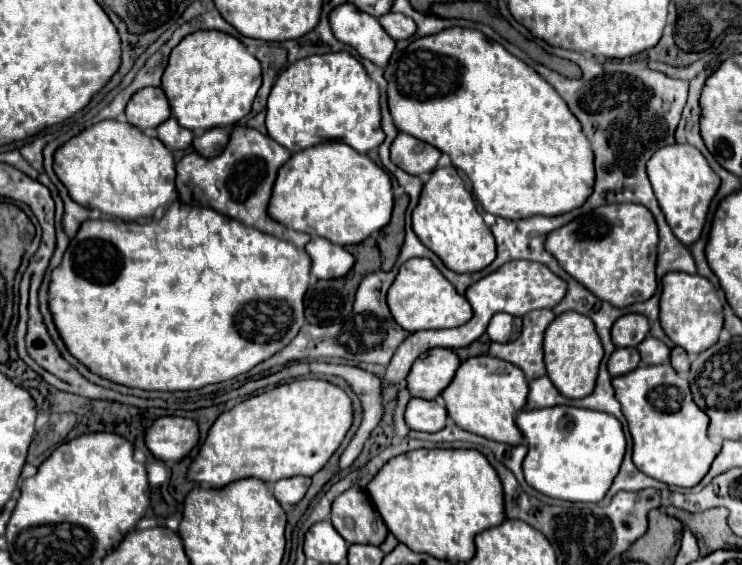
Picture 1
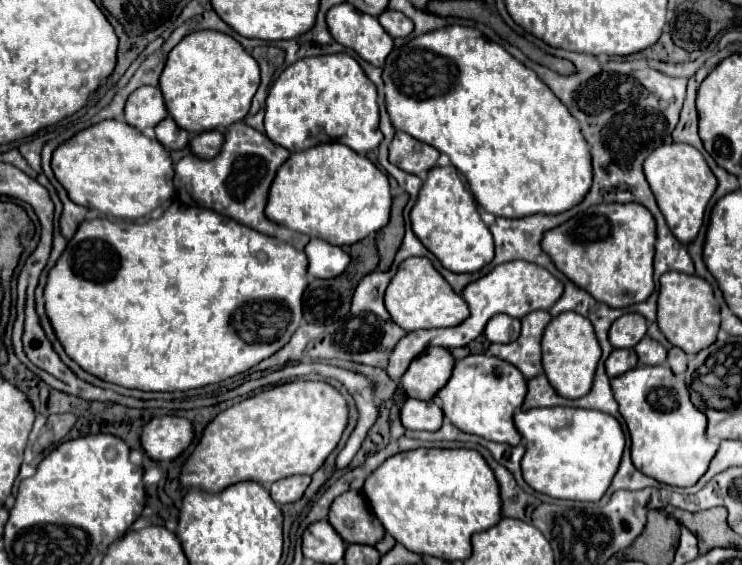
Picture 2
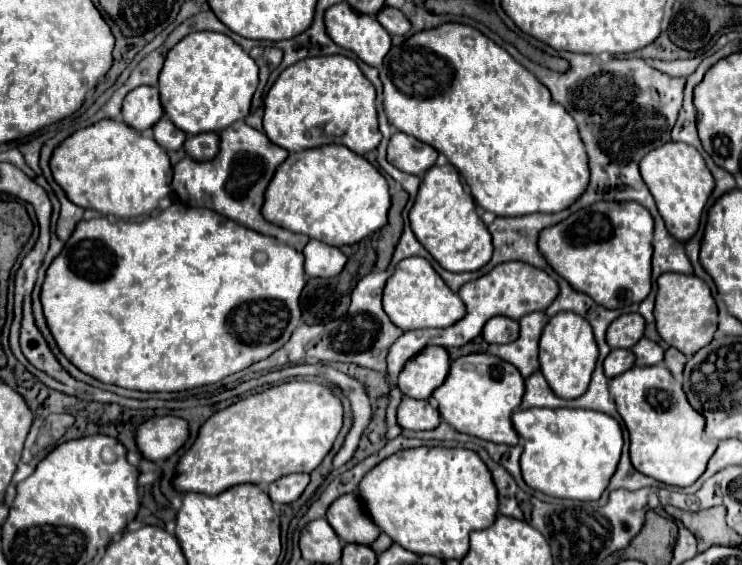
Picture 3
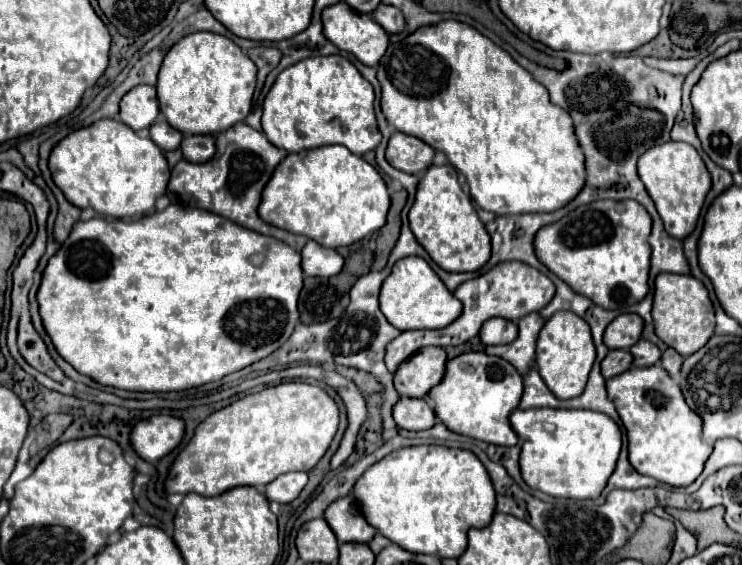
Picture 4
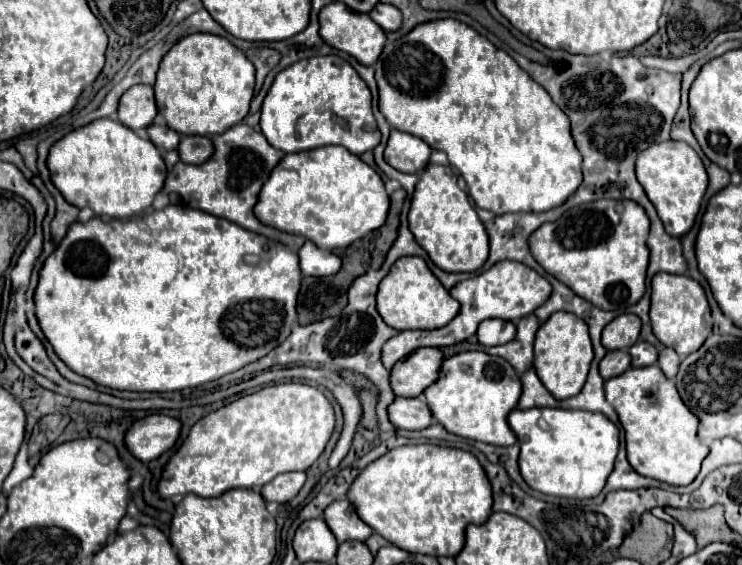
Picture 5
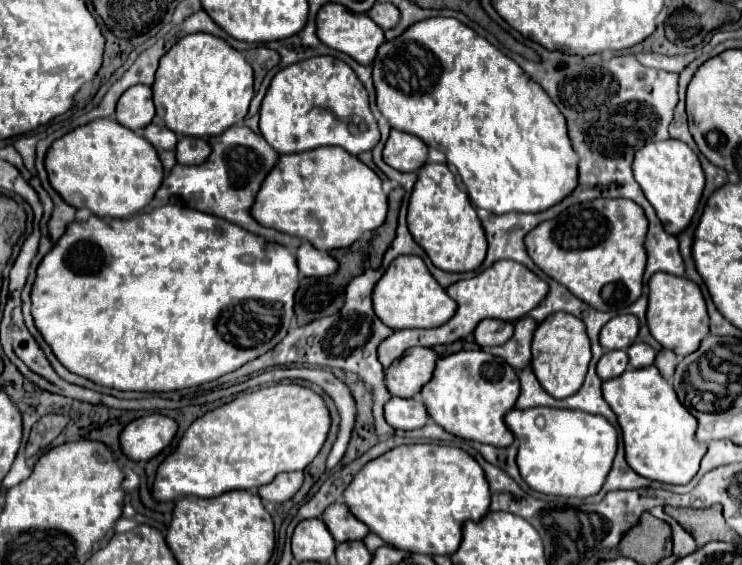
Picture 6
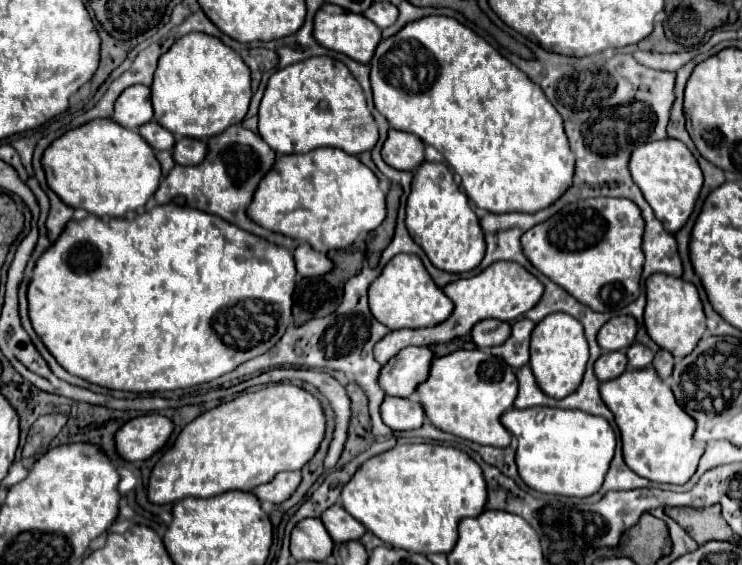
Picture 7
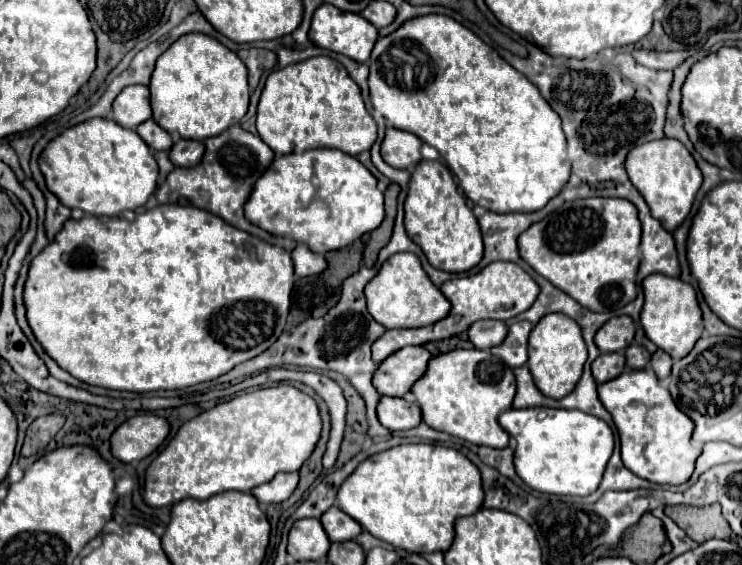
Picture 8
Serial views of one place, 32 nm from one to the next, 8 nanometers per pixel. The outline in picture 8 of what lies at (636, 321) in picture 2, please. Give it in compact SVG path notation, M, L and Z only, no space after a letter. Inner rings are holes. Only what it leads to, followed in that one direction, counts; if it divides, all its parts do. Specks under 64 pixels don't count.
M630 316L610 318L594 336L600 352L622 352L634 340L634 322Z

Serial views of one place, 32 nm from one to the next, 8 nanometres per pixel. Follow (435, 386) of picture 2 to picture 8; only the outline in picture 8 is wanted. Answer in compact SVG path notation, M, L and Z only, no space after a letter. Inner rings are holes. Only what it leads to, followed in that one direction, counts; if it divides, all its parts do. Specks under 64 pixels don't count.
M408 346L400 352L382 360L374 372L372 384L376 392L384 396L404 396L410 392L410 386L424 374L430 352L422 346Z

